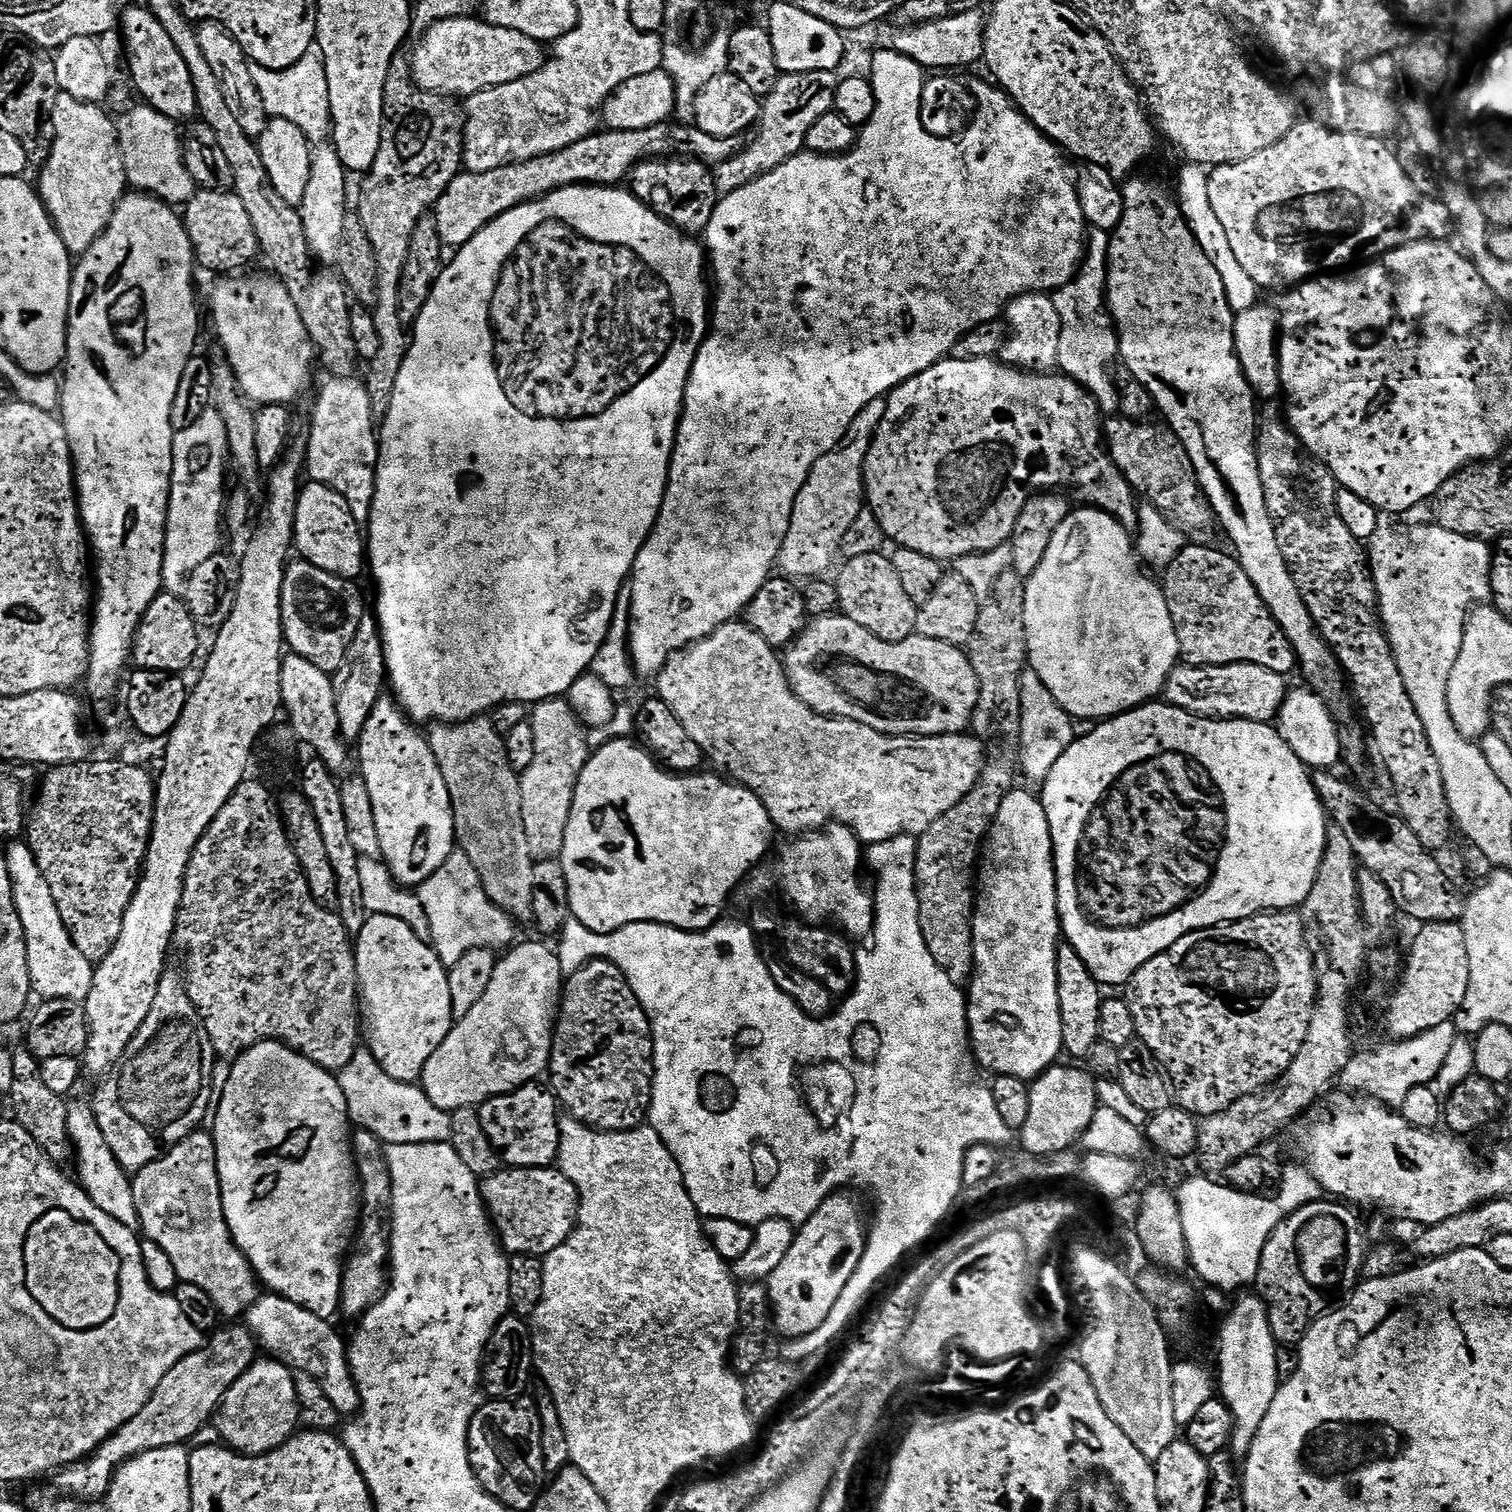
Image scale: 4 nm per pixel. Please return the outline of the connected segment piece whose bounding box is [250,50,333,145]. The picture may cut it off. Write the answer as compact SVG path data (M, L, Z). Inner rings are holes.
M313 50L286 70L270 70L250 63L250 74L262 94L269 117L286 122L294 122L302 134L313 145L323 144L333 135L330 86L327 85L327 72L319 51Z

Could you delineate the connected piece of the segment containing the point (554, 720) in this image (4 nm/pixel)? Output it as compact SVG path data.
M575 714L567 715L531 717L534 762L519 773L522 820L533 857L540 860L551 860L560 855L566 838L566 826L570 822L570 810L574 806L574 790L590 755L585 724Z

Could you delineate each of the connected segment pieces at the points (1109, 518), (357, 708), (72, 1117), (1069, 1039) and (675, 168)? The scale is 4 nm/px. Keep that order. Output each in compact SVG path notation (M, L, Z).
M1080 506L1080 509L1069 511L1066 522L1054 530L1054 538L1050 538L1050 547L1046 549L1046 558L1042 558L1042 566L1034 570L1032 576L1026 580L1026 642L1028 643L1027 663L1046 682L1046 690L1054 694L1058 706L1066 710L1068 715L1080 720L1092 720L1088 722L1103 722L1111 720L1114 716L1120 716L1123 712L1129 712L1131 708L1138 708L1141 704L1149 703L1153 698L1159 697L1164 691L1164 683L1172 669L1180 660L1180 647L1178 646L1178 634L1174 630L1174 622L1170 618L1170 610L1166 606L1164 589L1156 584L1143 572L1142 561L1138 555L1134 536L1129 529L1121 526L1116 518L1101 508Z
M366 610L362 614L362 622L358 622L358 630L350 642L350 650L346 650L346 658L342 658L342 666L332 676L334 686L334 702L338 706L338 726L345 741L359 741L362 730L366 730L366 718L374 714L381 696L386 692L388 667L384 653L384 636L380 633L380 622L376 613Z
M69 1103L68 1120L69 1138L75 1147L74 1164L80 1167L79 1187L84 1188L86 1194L93 1199L99 1209L106 1210L107 1214L118 1219L123 1225L135 1230L139 1229L138 1206L134 1206L134 1190L129 1173L124 1171L118 1158L114 1156L114 1150L110 1150L96 1121L93 1105Z
M1064 942L1057 952L1058 966L1058 1006L1062 1014L1062 1042L1064 1052L1072 1056L1088 1056L1102 1040L1102 1025L1104 1023L1105 993L1102 986L1090 974L1086 962L1082 962L1082 954Z
M687 158L643 160L632 169L630 191L685 234L702 234L708 229L718 199L713 169L701 160Z

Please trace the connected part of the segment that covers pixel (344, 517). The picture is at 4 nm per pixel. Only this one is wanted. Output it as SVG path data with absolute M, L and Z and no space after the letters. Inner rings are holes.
M309 481L296 504L294 541L297 553L319 569L338 574L344 579L359 579L366 568L366 538L359 517L345 496L324 483Z

